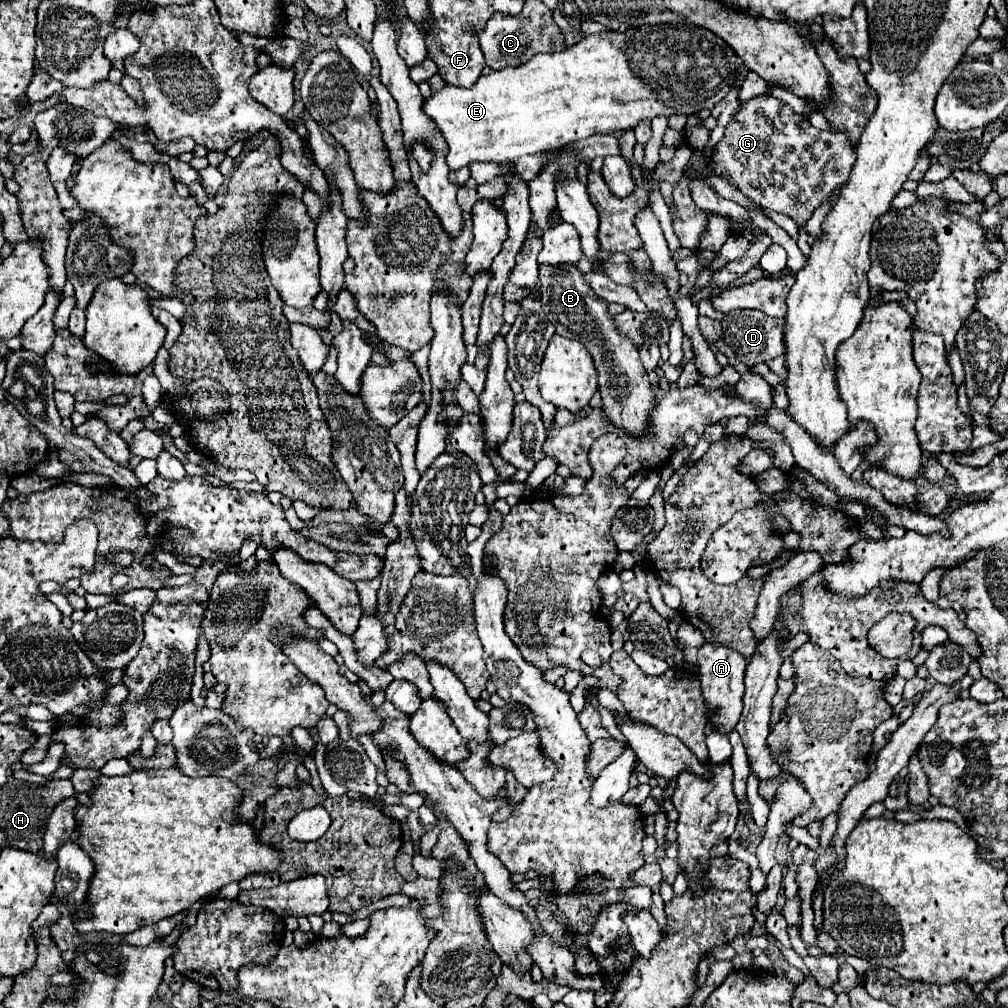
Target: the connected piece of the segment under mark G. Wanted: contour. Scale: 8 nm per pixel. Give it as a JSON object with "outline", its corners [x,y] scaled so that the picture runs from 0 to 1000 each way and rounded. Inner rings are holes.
{"outline":[[[751,95],[745,97],[739,105],[733,105],[729,121],[721,125],[719,135],[709,145],[709,155],[705,157],[709,173],[715,173],[753,204],[779,212],[787,216],[791,222],[801,220],[807,208],[822,196],[824,188],[840,181],[846,163],[848,149],[844,149],[844,143],[840,141],[838,133],[811,129],[799,115],[787,111],[787,107],[783,107],[767,95]]]}

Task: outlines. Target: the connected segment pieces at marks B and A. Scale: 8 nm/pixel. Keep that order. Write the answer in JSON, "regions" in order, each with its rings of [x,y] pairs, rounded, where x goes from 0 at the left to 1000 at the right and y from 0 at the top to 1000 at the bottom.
{"regions":[[[[570,262],[537,264],[535,276],[537,300],[543,317],[551,323],[553,331],[578,339],[588,353],[602,417],[626,433],[638,433],[642,429],[642,411],[646,411],[650,395],[646,391],[646,379],[636,361],[632,343],[610,323],[608,312],[602,308],[604,302],[586,288],[580,278],[580,270],[576,270]]],[[[699,637],[691,647],[691,659],[693,659],[693,675],[695,675],[695,685],[697,685],[701,702],[703,704],[713,702],[713,706],[707,710],[705,718],[711,720],[715,726],[723,728],[725,722],[733,716],[735,704],[737,704],[737,690],[739,690],[737,673],[739,673],[741,655],[725,641]]]]}

